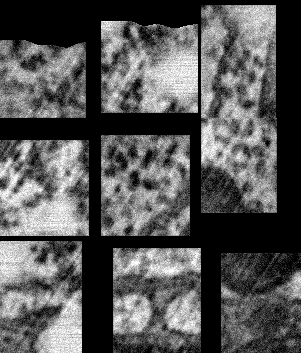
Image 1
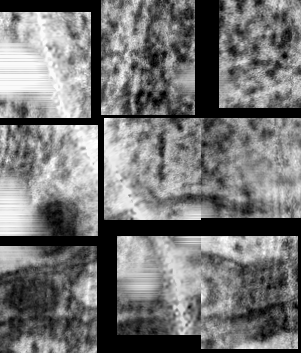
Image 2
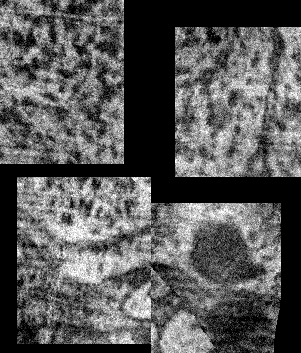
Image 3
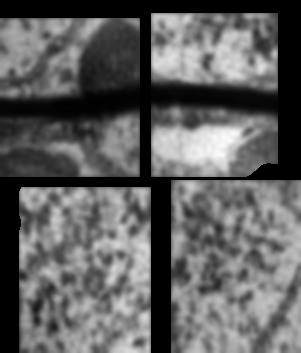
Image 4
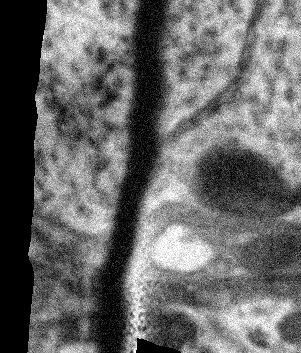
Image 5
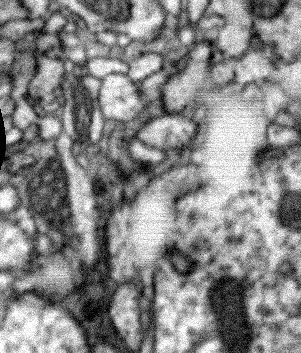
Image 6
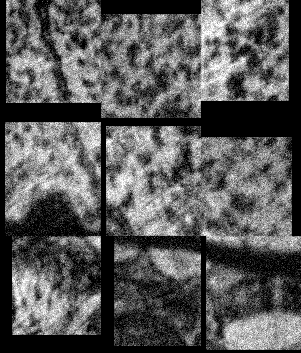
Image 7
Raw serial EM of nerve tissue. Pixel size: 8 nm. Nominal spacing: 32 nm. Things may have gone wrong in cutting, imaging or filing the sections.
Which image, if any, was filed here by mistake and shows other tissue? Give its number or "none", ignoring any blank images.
6

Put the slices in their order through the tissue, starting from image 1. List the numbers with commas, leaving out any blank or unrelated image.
1, 4, 7, 5, 3, 2

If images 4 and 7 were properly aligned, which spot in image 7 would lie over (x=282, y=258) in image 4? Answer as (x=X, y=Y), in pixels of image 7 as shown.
(x=79, y=72)

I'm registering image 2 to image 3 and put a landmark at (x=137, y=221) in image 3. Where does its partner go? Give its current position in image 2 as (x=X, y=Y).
(x=198, y=188)

